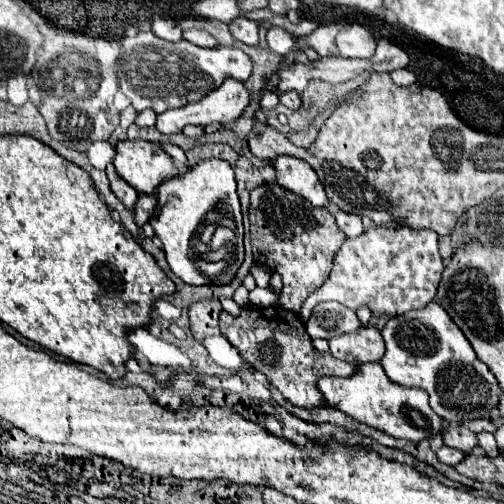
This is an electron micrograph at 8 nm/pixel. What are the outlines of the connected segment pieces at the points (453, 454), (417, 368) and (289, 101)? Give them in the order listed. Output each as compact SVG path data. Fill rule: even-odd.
M442 446L442 448L436 450L436 456L438 456L444 464L448 464L448 466L456 466L456 464L464 458L464 452L460 452L460 450L456 450L456 448Z
M438 302L428 304L424 310L412 310L390 318L380 334L386 344L382 366L394 384L424 388L430 396L432 410L446 422L490 416L490 408L498 404L502 394L500 384L488 366L478 360L462 330ZM488 402L492 404L488 406Z
M296 90L284 92L284 94L280 94L278 98L280 98L282 104L286 104L286 106L292 108L292 110L300 110L300 108L302 108L302 98L300 98L300 94L298 94Z

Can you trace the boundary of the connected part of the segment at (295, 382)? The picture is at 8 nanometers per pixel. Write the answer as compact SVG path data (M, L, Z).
M246 306L238 318L228 312L220 314L220 332L224 338L240 350L240 356L252 364L258 372L266 374L270 384L276 386L286 400L300 408L322 408L324 396L320 396L316 384L322 376L352 376L358 370L358 364L344 364L336 360L330 352L320 354L312 348L312 340L298 314L284 310L284 326L278 314L278 308L260 308Z

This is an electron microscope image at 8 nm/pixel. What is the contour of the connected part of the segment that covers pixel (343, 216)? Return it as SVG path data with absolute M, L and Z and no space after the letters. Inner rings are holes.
M336 212L336 224L348 238L356 238L362 234L362 218L356 214Z

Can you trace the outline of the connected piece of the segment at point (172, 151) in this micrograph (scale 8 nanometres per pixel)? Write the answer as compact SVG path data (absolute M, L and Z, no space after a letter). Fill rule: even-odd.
M164 144L162 148L164 148L164 150L166 150L166 152L172 156L172 158L174 158L174 164L178 166L180 174L188 170L188 164L186 164L186 154L184 154L184 152L182 152L178 146L174 146L174 144Z

